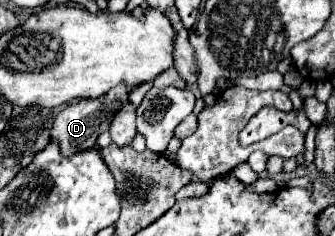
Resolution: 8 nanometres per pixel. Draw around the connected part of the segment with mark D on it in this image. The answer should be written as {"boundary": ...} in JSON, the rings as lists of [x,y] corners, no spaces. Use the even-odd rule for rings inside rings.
{"boundary":[[[119,84],[119,86],[111,88],[111,92],[107,92],[105,96],[99,96],[97,100],[79,100],[75,104],[69,104],[65,110],[61,110],[51,128],[51,140],[57,140],[61,144],[61,154],[71,156],[73,152],[95,146],[97,136],[101,132],[109,130],[115,112],[121,110],[121,106],[125,106],[129,102],[129,92],[131,90],[125,88],[125,84]]]}

